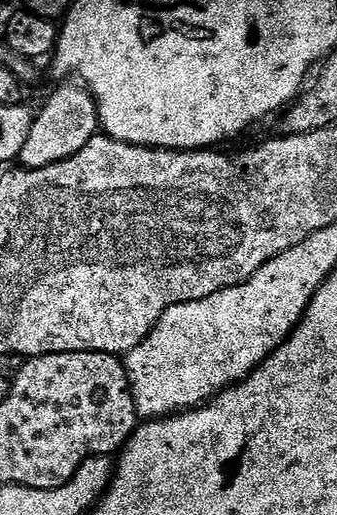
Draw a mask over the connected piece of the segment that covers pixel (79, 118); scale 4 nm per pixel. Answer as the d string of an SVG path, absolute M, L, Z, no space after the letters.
M61 83L57 90L50 95L45 101L45 106L40 110L36 110L33 125L29 129L27 135L27 143L23 143L23 151L21 152L19 161L24 168L42 169L43 167L51 167L51 163L63 163L63 159L71 159L79 151L83 151L83 147L87 147L87 143L92 137L98 136L99 118L97 116L97 98L85 88L84 84L69 85L73 83Z

